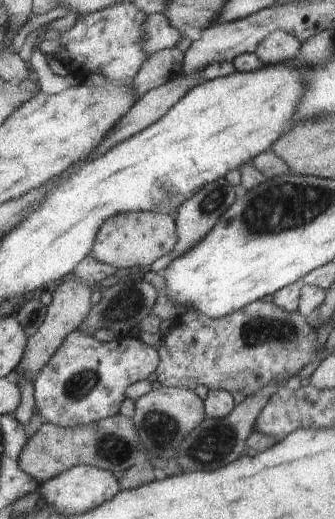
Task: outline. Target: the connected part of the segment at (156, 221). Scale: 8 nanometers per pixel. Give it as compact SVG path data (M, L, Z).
M123 212L109 217L101 225L91 255L97 261L112 265L121 271L134 265L147 269L159 257L167 255L173 247L176 247L178 239L175 218L170 212Z

